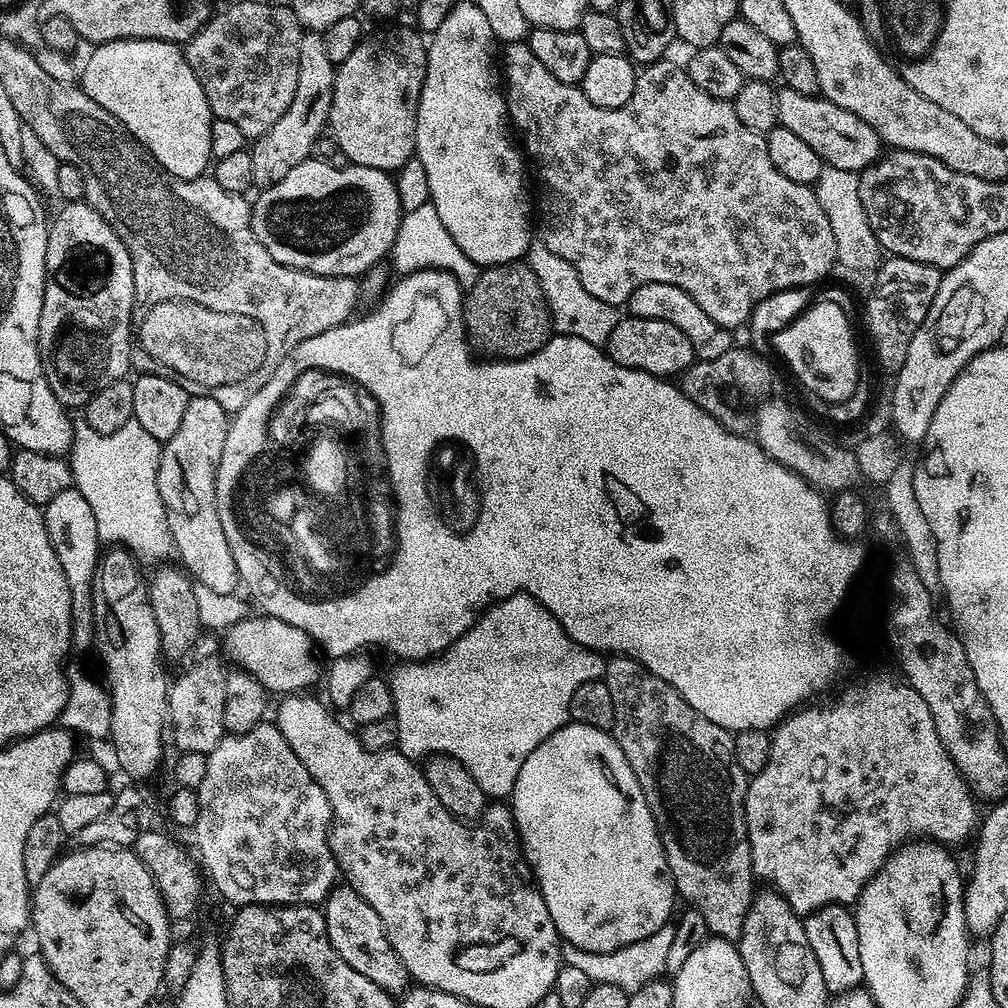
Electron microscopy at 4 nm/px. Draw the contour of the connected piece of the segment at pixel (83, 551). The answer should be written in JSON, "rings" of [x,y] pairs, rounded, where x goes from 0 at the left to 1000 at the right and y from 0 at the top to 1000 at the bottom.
{"rings":[[[69,483],[52,494],[43,503],[44,521],[50,534],[58,558],[65,569],[66,581],[70,587],[70,646],[74,649],[92,643],[95,637],[97,612],[92,601],[91,579],[95,571],[95,563],[101,546],[101,537],[97,530],[96,519],[93,515],[88,498],[81,493],[79,487]]]}

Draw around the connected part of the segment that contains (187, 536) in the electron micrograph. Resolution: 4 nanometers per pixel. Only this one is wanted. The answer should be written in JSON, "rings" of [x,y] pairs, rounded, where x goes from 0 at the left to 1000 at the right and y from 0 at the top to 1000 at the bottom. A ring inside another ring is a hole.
{"rings":[[[201,392],[189,394],[173,435],[162,438],[157,462],[157,490],[165,506],[174,551],[179,551],[178,559],[185,564],[187,571],[197,582],[212,585],[212,589],[231,589],[239,582],[236,562],[232,558],[232,550],[228,550],[228,538],[224,538],[224,530],[216,514],[214,497],[214,463],[216,454],[220,454],[220,442],[224,439],[227,416],[227,406],[212,399],[212,395]]]}

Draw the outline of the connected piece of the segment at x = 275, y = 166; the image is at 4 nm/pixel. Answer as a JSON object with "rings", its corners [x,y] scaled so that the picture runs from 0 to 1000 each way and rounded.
{"rings":[[[303,31],[298,37],[298,57],[296,58],[296,89],[292,89],[292,97],[288,105],[284,105],[284,113],[264,129],[264,133],[253,136],[249,140],[250,182],[255,188],[261,188],[269,183],[280,181],[292,165],[307,158],[313,146],[313,138],[322,130],[331,81],[333,80],[334,64],[327,62],[323,55],[321,37],[316,32]]]}

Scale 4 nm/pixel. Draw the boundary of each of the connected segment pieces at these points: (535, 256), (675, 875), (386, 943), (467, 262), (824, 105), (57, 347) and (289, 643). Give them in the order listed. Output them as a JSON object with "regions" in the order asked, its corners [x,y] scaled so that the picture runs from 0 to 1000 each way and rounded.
{"regions":[[[[535,240],[529,241],[522,251],[522,261],[530,268],[530,276],[534,276],[534,284],[538,284],[538,292],[542,296],[542,304],[548,313],[548,324],[557,333],[577,335],[577,339],[585,339],[592,343],[602,342],[605,327],[617,316],[612,303],[597,300],[597,296],[589,296],[581,284],[577,284],[577,276],[573,276],[573,268],[562,260],[562,256],[554,256],[550,248],[546,248]]],[[[624,651],[604,654],[600,658],[597,674],[599,680],[605,685],[605,692],[609,692],[609,712],[611,713],[609,729],[611,735],[621,748],[633,776],[641,788],[641,796],[645,800],[647,811],[650,812],[652,818],[654,818],[655,834],[659,837],[659,846],[667,864],[667,873],[671,877],[674,892],[676,894],[680,893],[678,896],[682,900],[687,901],[692,907],[696,907],[702,924],[707,930],[727,935],[733,934],[736,919],[740,915],[740,907],[746,897],[748,888],[748,880],[746,881],[748,866],[746,864],[746,840],[742,834],[742,820],[740,819],[740,808],[738,807],[738,793],[740,792],[744,772],[738,767],[736,760],[730,758],[728,736],[726,735],[727,727],[720,725],[720,723],[708,716],[704,716],[704,712],[696,712],[696,708],[692,708],[688,704],[688,700],[682,698],[677,692],[677,688],[673,688],[673,685],[669,685],[669,681],[665,681],[661,677],[657,677],[657,673],[645,669],[645,665],[641,665],[632,655],[626,655]]],[[[344,879],[330,880],[319,897],[321,914],[323,915],[323,927],[327,931],[327,938],[335,942],[335,950],[343,954],[343,958],[355,962],[355,966],[367,970],[371,978],[384,984],[390,990],[396,990],[405,983],[407,969],[399,950],[387,938],[387,931],[381,922],[379,911],[375,911],[371,899],[363,895],[354,885]]],[[[426,200],[423,204],[415,204],[415,208],[401,210],[397,215],[393,239],[389,242],[387,259],[394,266],[394,271],[418,270],[424,266],[435,266],[438,270],[447,270],[449,276],[456,281],[457,287],[468,285],[476,274],[477,263],[471,262],[467,256],[446,236],[446,228],[438,224],[438,216],[435,216],[435,208]]],[[[775,86],[770,92],[770,117],[773,126],[792,133],[792,137],[797,137],[818,164],[831,165],[831,169],[854,172],[875,154],[874,137],[866,127],[859,125],[851,113],[843,113],[843,109],[827,105],[827,101],[818,99],[814,94],[801,95],[792,93],[792,89]]],[[[67,200],[63,205],[63,207],[56,215],[54,213],[51,215],[48,223],[46,264],[44,265],[44,295],[42,296],[42,312],[38,315],[36,342],[40,348],[44,374],[56,398],[63,401],[64,406],[72,407],[71,405],[75,405],[75,407],[79,407],[89,399],[89,395],[93,395],[93,391],[97,391],[97,387],[109,383],[109,379],[117,379],[128,372],[127,364],[131,361],[131,345],[133,349],[133,313],[131,317],[131,306],[136,305],[135,289],[133,288],[133,268],[131,267],[129,248],[125,248],[121,236],[117,236],[117,232],[105,220],[105,216],[101,216],[101,212],[97,212],[97,208],[93,208],[85,200]]],[[[258,609],[247,610],[245,615],[238,615],[225,624],[226,651],[235,664],[249,669],[267,688],[298,688],[313,674],[318,674],[319,659],[313,656],[310,648],[312,636],[296,621],[288,621],[288,617],[280,617],[271,611]]]]}

